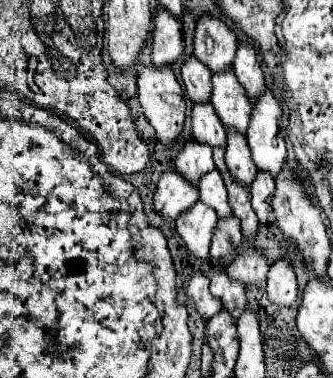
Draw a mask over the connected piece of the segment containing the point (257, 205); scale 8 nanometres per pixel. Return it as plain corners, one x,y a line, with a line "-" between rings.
256,173
252,185
252,209
256,211
260,223
268,223
268,215
270,215
270,203
272,203
272,195
274,195
274,177
270,177
270,173

